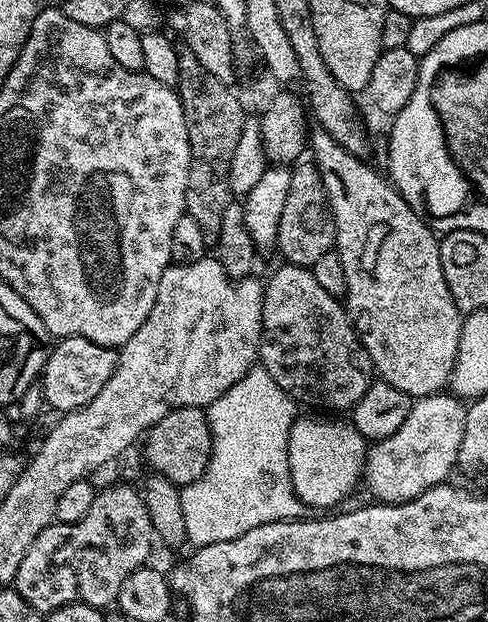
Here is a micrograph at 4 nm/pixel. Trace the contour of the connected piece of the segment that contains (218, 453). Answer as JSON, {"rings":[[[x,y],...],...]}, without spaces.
{"rings":[[[254,367],[246,375],[242,375],[242,379],[238,379],[238,383],[234,383],[234,387],[230,387],[230,391],[226,391],[226,395],[218,395],[218,399],[214,399],[214,403],[207,406],[206,412],[208,414],[208,422],[210,423],[210,431],[212,432],[210,463],[197,481],[183,486],[180,490],[182,495],[182,519],[186,519],[186,535],[189,542],[196,547],[209,545],[210,543],[222,543],[230,539],[238,539],[242,535],[246,535],[246,531],[254,531],[254,527],[262,527],[266,523],[295,521],[303,518],[306,513],[306,506],[301,503],[294,491],[292,480],[290,479],[290,463],[288,462],[290,431],[298,416],[297,402],[289,397],[286,391],[282,391],[282,387],[278,387],[278,383],[274,383],[274,379],[270,379],[270,375],[265,369]]]}

